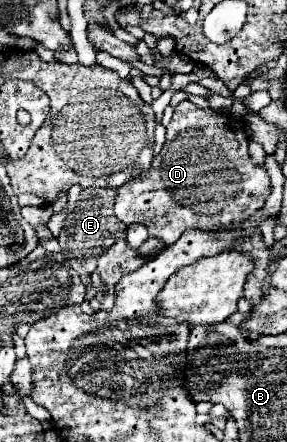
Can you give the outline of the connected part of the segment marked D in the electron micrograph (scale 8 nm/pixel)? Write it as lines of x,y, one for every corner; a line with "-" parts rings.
181,101
173,119
167,127
167,141
161,153
153,159
151,169
133,183
125,183
117,191
115,215
125,225
143,223
149,229
151,237
163,239
165,245
175,243
185,229
193,227
229,227
229,223
237,223
237,219
245,219
245,215
253,215
253,211
261,209
269,195
269,175
263,165
255,165
245,147
247,133
243,129
241,119
233,115
223,115
215,111
203,111
191,101

